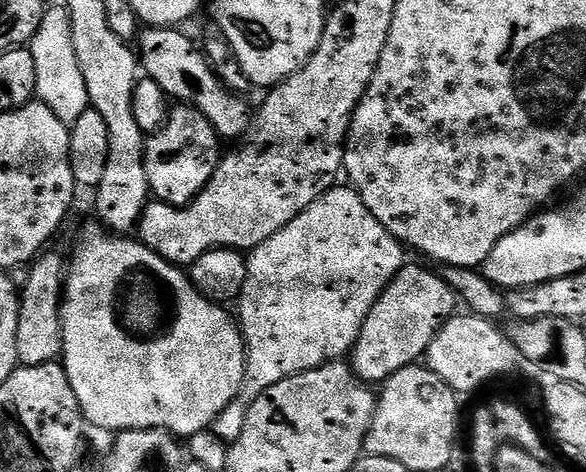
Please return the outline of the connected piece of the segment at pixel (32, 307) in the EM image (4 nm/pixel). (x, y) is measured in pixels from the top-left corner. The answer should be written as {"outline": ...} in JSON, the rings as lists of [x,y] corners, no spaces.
{"outline":[[[44,253],[31,264],[24,287],[19,292],[20,312],[18,313],[18,337],[16,358],[25,367],[37,367],[53,362],[61,354],[60,304],[66,278],[65,256]]]}

